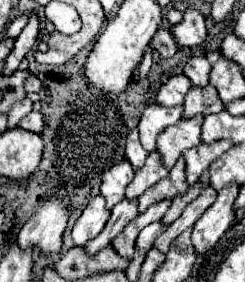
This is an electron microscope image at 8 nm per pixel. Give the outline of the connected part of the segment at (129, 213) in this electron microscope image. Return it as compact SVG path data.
M122 199L118 205L114 205L112 209L112 215L106 223L106 227L102 229L102 233L92 239L88 245L86 245L86 251L90 255L96 255L96 251L104 249L106 245L112 243L112 239L122 231L122 227L126 227L128 219L134 219L138 215L138 201L130 201L130 199Z

